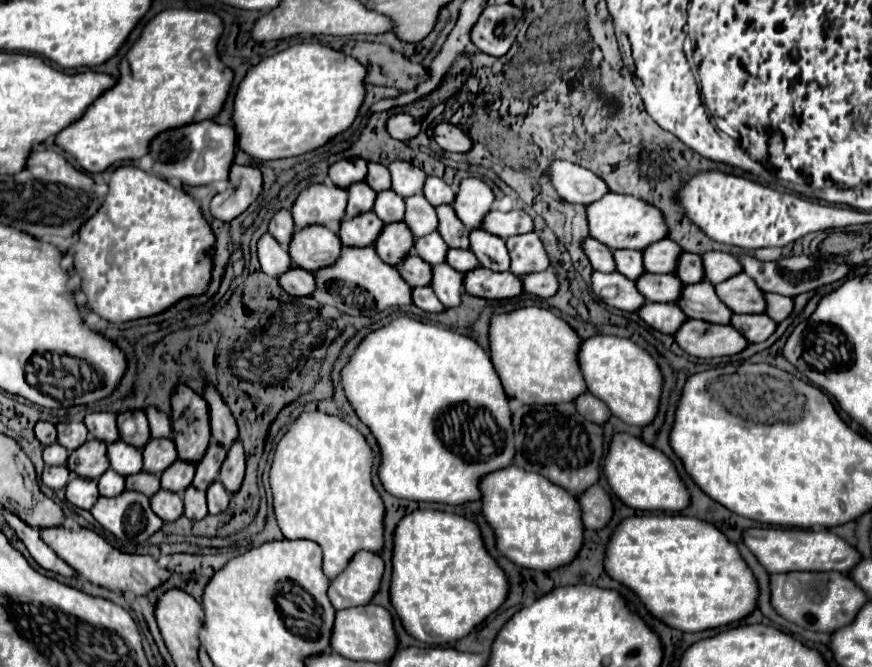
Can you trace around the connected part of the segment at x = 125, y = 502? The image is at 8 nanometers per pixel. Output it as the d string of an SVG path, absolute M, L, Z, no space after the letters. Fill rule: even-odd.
M122 491L122 495L116 495L116 497L100 497L96 501L96 505L90 509L90 513L104 529L114 533L118 539L124 539L124 535L126 535L124 533L124 519L126 519L128 509L134 505L142 507L146 531L150 531L150 533L156 531L162 521L152 513L148 497L144 497L136 491Z

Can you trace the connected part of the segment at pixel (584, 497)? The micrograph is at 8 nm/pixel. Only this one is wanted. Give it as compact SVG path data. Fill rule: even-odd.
M600 485L588 487L586 493L576 495L576 499L582 511L582 523L586 529L602 529L610 521L612 517L610 495Z

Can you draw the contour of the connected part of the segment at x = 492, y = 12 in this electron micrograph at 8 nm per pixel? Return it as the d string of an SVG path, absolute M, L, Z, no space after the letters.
M514 5L486 7L476 25L470 29L470 39L482 53L502 57L510 49L516 33L522 27L522 21L524 15Z

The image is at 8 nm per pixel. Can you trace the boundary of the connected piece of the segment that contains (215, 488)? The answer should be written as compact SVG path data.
M218 479L208 487L206 499L208 499L208 511L212 515L222 513L228 507L228 491L224 489L224 485Z

